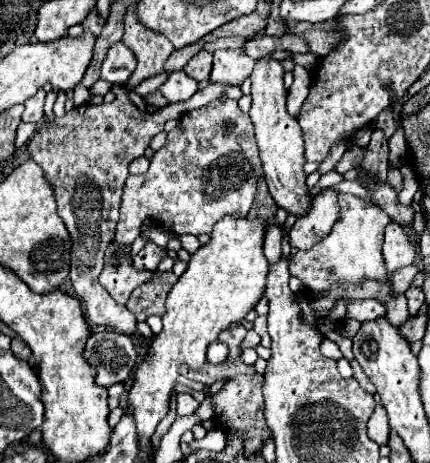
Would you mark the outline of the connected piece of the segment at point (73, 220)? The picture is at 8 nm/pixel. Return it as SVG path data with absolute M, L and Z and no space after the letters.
M211 84L198 89L184 103L170 103L164 109L152 113L140 111L130 99L122 85L112 87L116 99L108 105L80 105L74 107L54 123L42 123L28 143L30 157L42 167L46 181L52 185L58 215L62 217L70 237L70 281L76 297L84 303L86 317L100 327L114 327L120 333L136 333L136 317L122 305L118 305L106 289L98 283L102 271L104 251L114 237L114 229L120 213L120 197L124 181L128 177L128 165L144 155L150 139L160 133L170 119L180 119L184 113L204 107L206 103L225 96L238 101L243 93L240 87Z

